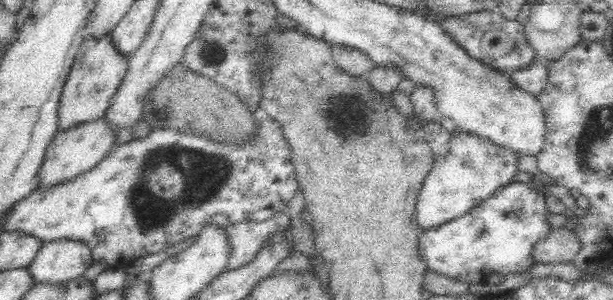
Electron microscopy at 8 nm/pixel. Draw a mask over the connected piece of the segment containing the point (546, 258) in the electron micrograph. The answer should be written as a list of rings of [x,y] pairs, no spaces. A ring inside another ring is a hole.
[[[574,229],[554,230],[533,249],[533,259],[542,263],[574,263],[582,249],[582,240]]]

